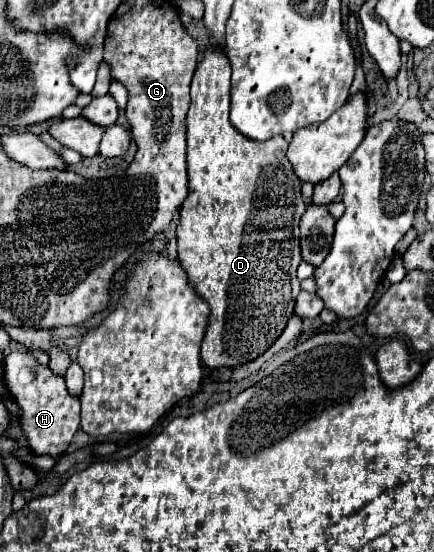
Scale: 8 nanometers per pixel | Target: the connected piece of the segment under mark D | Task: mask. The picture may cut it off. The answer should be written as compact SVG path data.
M209 46L191 82L191 108L187 114L189 194L179 206L177 224L179 262L187 270L199 296L207 300L211 308L209 326L201 344L201 362L207 368L237 368L261 356L285 330L293 316L295 298L301 292L297 280L297 266L301 264L299 220L307 210L301 196L301 182L287 162L287 142L283 136L257 142L233 128L229 122L229 78L231 68L225 52Z

